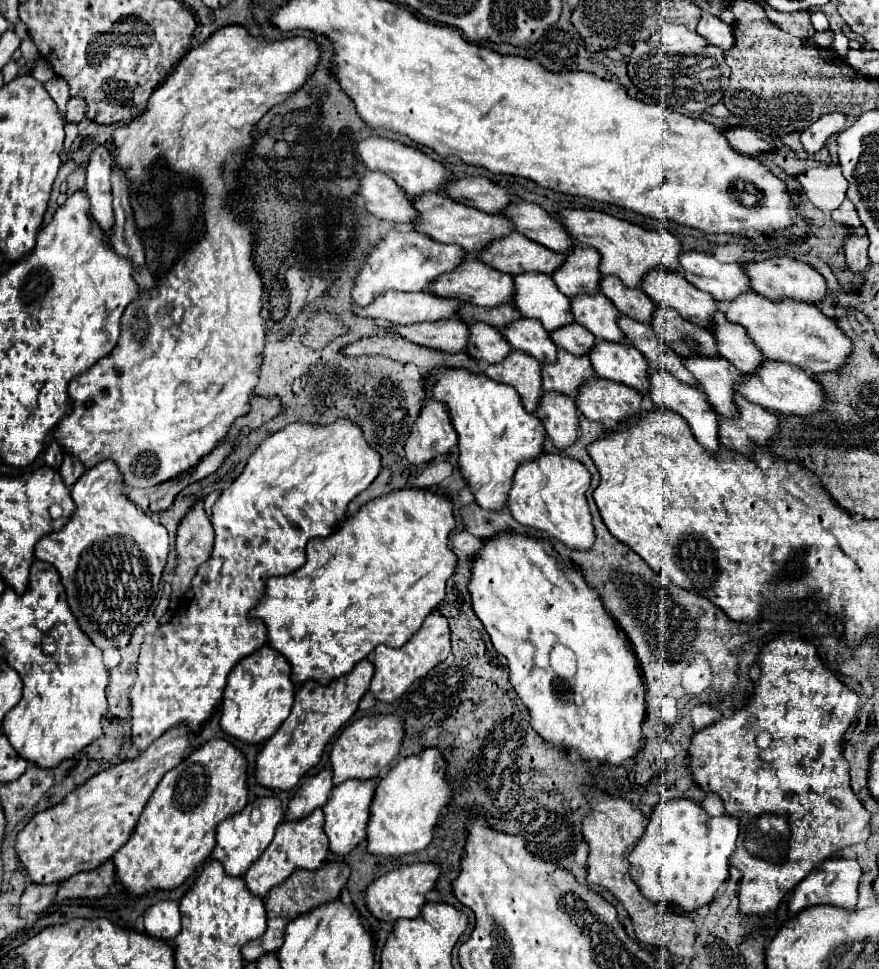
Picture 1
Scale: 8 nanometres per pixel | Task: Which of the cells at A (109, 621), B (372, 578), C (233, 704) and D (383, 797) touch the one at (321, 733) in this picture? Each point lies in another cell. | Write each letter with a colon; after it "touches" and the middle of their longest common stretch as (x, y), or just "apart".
A: apart
B: touches (333, 679)
C: touches (284, 720)
D: apart

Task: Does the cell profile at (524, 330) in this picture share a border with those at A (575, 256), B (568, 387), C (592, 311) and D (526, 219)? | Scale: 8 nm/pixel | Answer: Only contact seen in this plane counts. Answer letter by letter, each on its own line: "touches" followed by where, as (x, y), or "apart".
A: apart
B: touches (553, 361)
C: apart
D: apart

